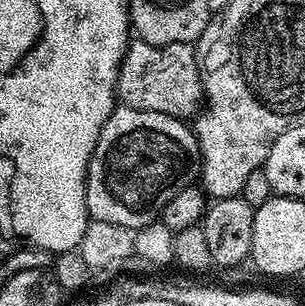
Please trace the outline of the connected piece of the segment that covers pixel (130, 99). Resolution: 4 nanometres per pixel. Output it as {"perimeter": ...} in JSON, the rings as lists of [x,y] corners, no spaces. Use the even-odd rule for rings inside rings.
{"perimeter":[[[142,41],[128,42],[115,89],[118,102],[124,107],[165,113],[184,121],[200,114],[205,103],[197,51],[190,43],[154,47]]]}

